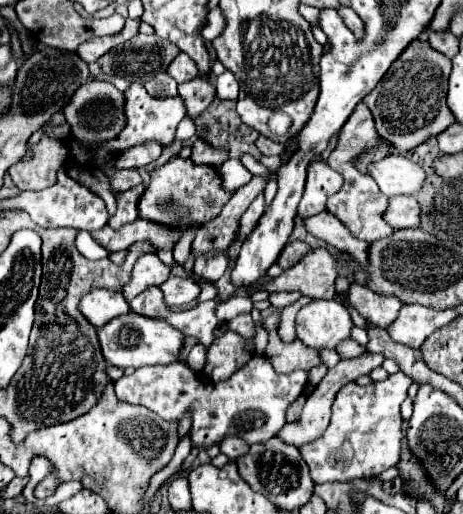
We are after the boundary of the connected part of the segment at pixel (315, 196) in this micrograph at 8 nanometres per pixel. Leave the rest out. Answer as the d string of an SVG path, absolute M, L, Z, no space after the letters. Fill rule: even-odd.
M317 160L309 164L307 170L307 184L305 184L305 192L303 198L299 202L299 216L301 218L309 218L313 214L323 212L327 206L327 198L335 192L341 190L343 184L343 176L339 176L335 170L331 170L327 166L327 162Z

